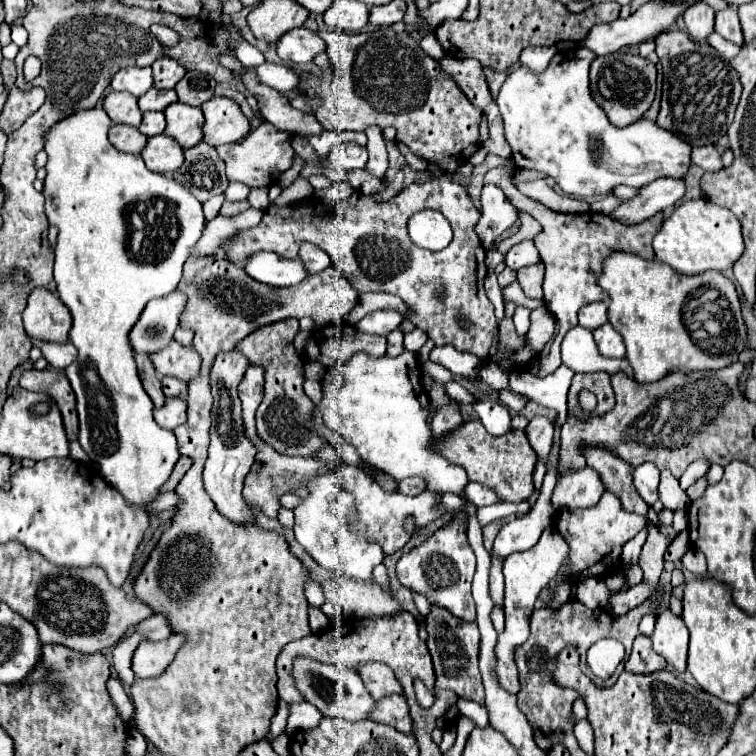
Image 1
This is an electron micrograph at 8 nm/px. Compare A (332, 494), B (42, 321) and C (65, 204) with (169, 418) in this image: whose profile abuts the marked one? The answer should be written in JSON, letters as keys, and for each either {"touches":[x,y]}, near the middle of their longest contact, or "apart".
{"A":"apart","B":"apart","C":{"touches":[159,424]}}

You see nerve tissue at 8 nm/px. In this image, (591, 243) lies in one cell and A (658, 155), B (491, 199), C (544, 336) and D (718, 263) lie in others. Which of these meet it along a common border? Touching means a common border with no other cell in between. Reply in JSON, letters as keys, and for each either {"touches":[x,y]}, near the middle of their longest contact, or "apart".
{"A":{"touches":[513,162]},"B":{"touches":[504,195]},"C":{"touches":[554,321]},"D":{"touches":[653,238]}}

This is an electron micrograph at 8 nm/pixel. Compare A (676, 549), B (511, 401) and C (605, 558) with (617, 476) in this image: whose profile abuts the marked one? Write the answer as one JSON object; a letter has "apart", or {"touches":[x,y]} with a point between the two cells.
{"A":"apart","B":"apart","C":{"touches":[622,503]}}

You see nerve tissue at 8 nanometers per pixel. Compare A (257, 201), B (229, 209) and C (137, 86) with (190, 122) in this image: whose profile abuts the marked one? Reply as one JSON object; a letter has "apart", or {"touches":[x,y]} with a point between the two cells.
{"A":"apart","B":"apart","C":"apart"}

